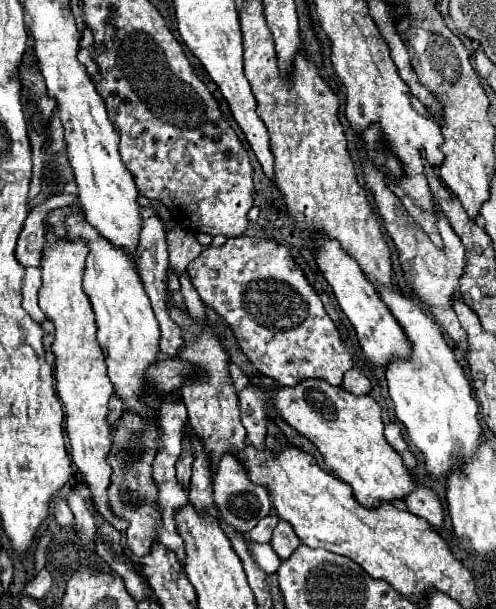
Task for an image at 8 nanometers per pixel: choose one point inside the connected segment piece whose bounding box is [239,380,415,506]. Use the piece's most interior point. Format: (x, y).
(348, 430)

